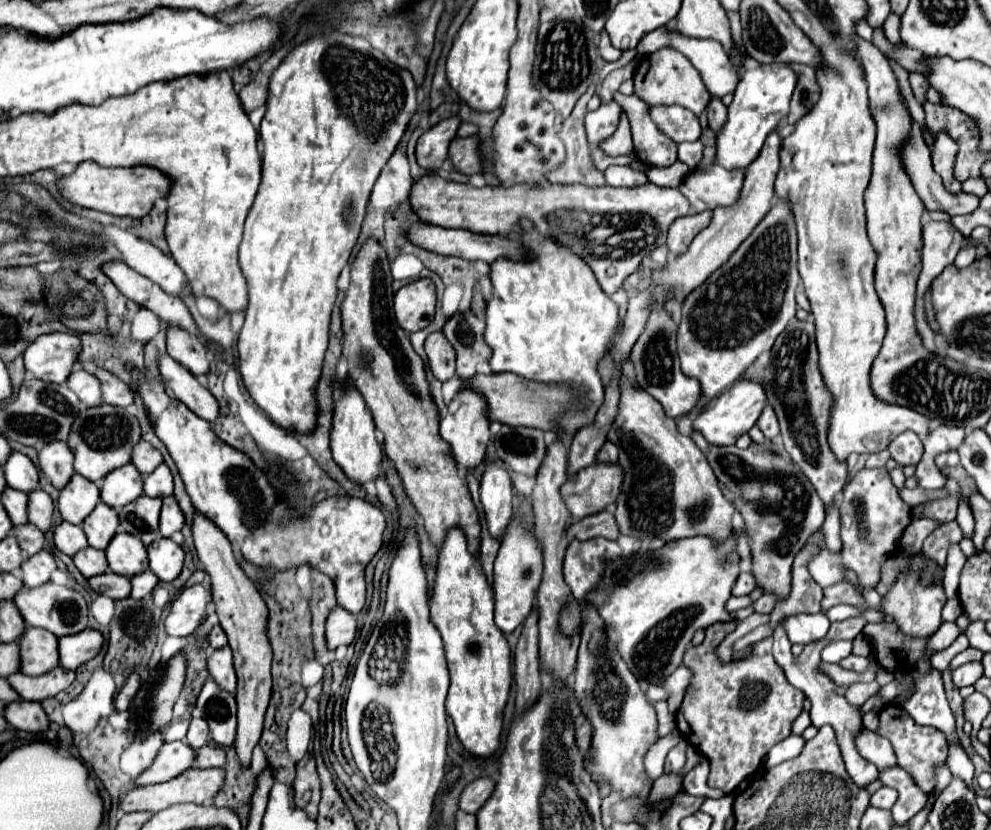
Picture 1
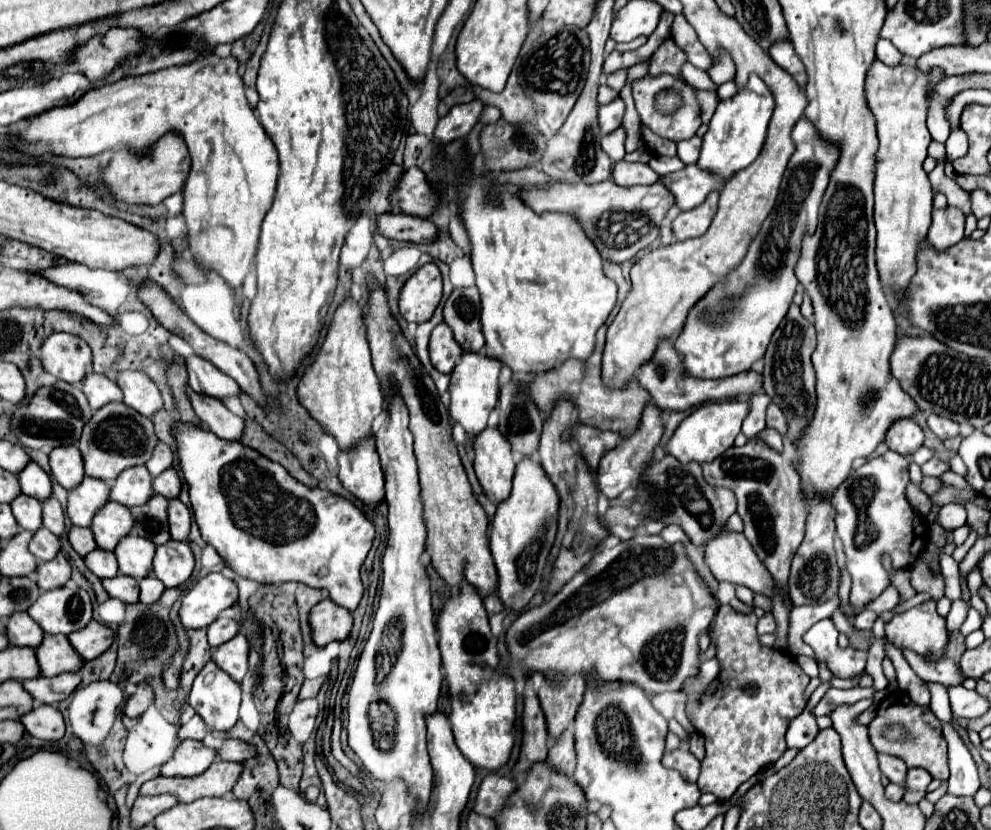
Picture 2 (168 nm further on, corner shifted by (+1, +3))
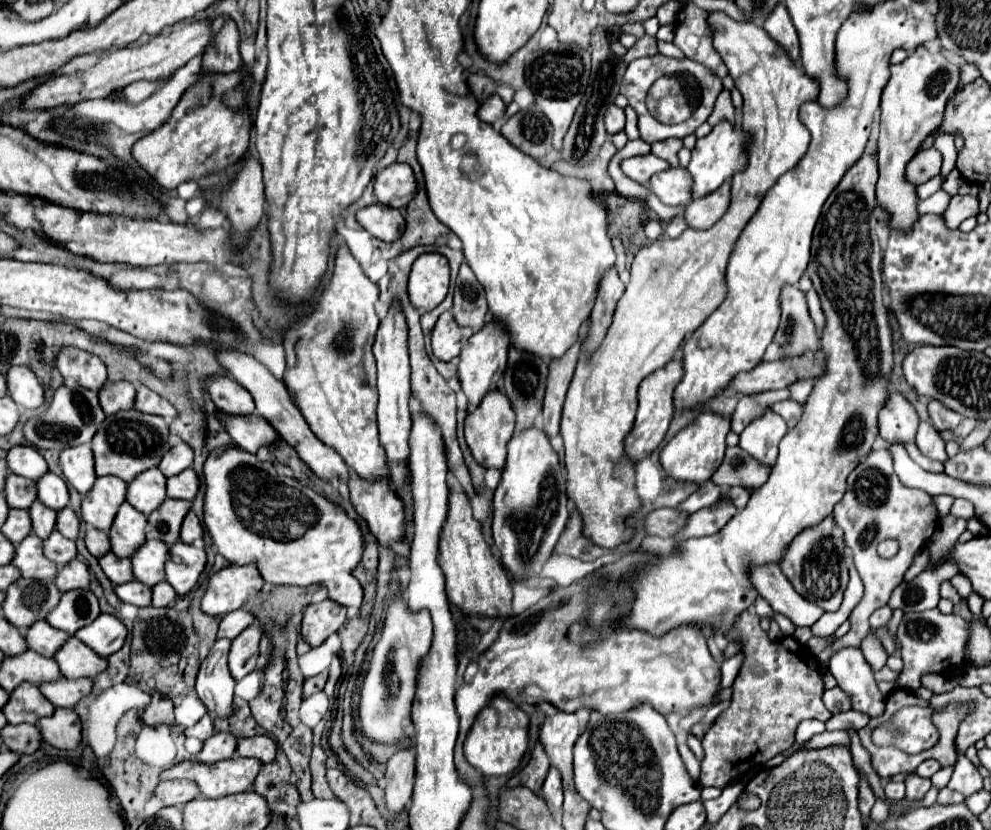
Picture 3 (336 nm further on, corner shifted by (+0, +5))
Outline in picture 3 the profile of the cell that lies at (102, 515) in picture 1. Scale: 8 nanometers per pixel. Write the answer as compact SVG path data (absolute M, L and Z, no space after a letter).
M124 503L110 529L112 551L118 557L132 557L134 549L146 541L146 515L136 511L132 505Z

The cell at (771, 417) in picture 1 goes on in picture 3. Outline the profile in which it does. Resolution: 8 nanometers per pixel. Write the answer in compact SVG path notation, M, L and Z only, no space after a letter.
M780 401L780 403L774 403L772 405L772 409L774 409L774 413L778 413L784 421L786 421L786 425L788 425L788 429L792 429L798 421L800 421L800 417L802 417L802 409L804 409L804 405L798 405L796 401Z

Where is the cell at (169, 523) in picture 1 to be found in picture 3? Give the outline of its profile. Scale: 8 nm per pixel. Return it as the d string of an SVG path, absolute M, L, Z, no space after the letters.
M190 511L182 523L182 531L180 531L180 539L184 543L194 543L196 539L202 539L204 535L204 527L200 523L200 519Z

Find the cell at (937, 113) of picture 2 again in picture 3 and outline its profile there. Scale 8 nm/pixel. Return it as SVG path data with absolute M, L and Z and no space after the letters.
M942 133L936 141L934 141L934 149L938 149L944 155L944 163L942 163L942 171L940 173L950 173L956 165L956 147L954 147L954 139L948 133Z

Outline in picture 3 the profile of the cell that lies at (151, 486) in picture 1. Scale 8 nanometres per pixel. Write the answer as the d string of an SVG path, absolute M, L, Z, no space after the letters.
M186 469L180 475L168 477L168 497L172 499L188 499L192 501L198 495L200 479L194 469Z

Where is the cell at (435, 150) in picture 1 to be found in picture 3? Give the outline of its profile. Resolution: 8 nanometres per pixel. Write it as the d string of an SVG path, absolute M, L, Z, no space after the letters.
M494 95L494 97L490 97L488 101L482 103L482 107L478 111L478 117L484 123L496 123L496 121L502 121L504 119L504 113L506 113L504 101L498 95Z

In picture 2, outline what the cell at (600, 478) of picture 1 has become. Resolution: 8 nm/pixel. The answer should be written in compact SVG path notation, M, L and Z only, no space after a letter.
M649 405L643 411L643 419L639 429L635 431L635 435L631 435L629 439L621 439L621 443L611 449L609 453L603 455L599 469L595 473L595 481L597 481L597 489L607 497L607 499L615 499L621 491L625 491L627 487L631 487L633 481L639 479L645 463L651 461L653 457L653 449L659 445L659 439L663 435L663 425L661 425L661 409L657 405Z

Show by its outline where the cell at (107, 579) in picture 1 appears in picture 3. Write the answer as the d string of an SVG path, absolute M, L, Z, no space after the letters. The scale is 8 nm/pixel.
M140 581L116 585L116 595L124 603L132 603L136 607L150 607L152 605L152 589L148 585L142 585Z

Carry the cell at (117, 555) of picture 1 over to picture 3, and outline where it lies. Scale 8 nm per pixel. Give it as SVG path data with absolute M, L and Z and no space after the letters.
M146 541L132 557L134 577L148 587L158 585L160 581L166 579L166 573L164 573L166 557L168 557L168 545L166 543Z

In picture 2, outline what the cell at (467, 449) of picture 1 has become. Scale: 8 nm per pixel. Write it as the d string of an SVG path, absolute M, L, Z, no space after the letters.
M463 353L461 361L455 365L455 369L451 373L449 417L451 417L453 425L461 425L465 429L465 433L471 437L477 437L487 427L487 417L497 405L499 371L501 371L501 363L497 363L495 359L489 359L481 353Z

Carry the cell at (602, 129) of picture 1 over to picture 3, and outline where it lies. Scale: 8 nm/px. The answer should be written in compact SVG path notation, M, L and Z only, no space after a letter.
M610 105L606 109L606 115L604 115L604 123L606 123L606 131L608 135L614 135L614 133L620 133L624 129L624 109L616 107L616 105Z

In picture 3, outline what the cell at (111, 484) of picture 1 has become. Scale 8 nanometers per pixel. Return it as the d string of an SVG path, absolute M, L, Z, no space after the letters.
M156 467L142 473L128 485L126 501L144 515L150 515L154 509L158 509L164 499L166 499L166 477Z

